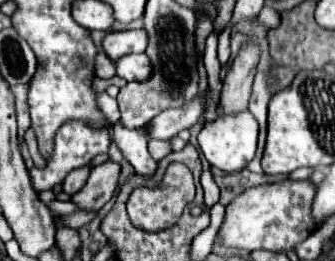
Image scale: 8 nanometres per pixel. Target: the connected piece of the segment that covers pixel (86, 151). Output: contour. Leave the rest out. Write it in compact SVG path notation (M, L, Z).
M68 120L64 122L58 132L56 132L56 138L54 138L54 150L52 154L46 158L46 166L44 168L30 168L28 174L30 174L30 180L32 180L32 186L34 190L40 194L42 190L52 190L56 184L62 184L66 174L88 164L94 156L102 154L102 152L108 152L108 146L112 142L112 134L110 134L110 128L108 126L102 126L102 128L92 128L88 126L86 122L82 120Z

